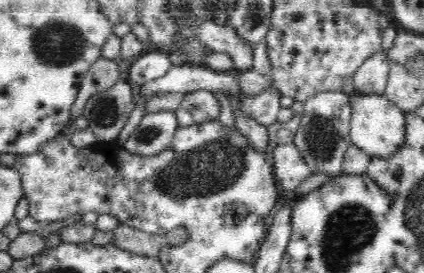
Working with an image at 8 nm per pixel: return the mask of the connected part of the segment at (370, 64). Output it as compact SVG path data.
M383 49L368 58L355 72L352 92L355 94L385 94L390 66Z

